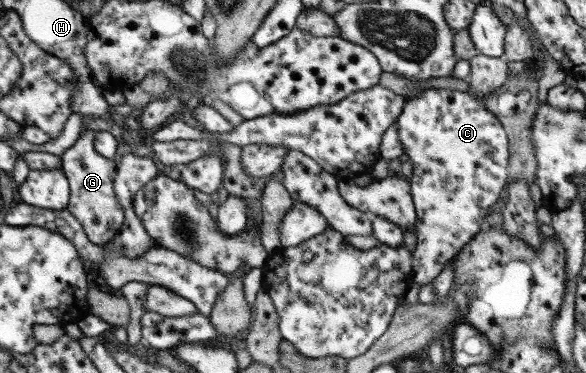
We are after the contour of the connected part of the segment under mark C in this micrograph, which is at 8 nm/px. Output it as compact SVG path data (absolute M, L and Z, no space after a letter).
M429 87L424 92L418 93L418 96L413 96L401 110L401 113L396 119L396 125L398 125L399 141L404 149L405 155L409 157L408 162L413 166L412 177L409 179L411 185L411 196L413 197L414 209L416 212L416 225L415 231L417 234L417 247L415 253L412 254L412 277L413 282L418 285L427 285L429 282L433 282L433 279L443 271L445 265L457 254L460 254L461 249L468 245L469 241L473 240L473 237L477 236L477 233L481 231L485 223L485 216L489 213L491 206L498 206L497 200L501 198L503 189L505 189L505 182L509 176L509 144L508 135L503 127L503 124L499 121L499 118L489 111L483 102L480 102L473 94L469 92L459 91L457 89L432 89Z

